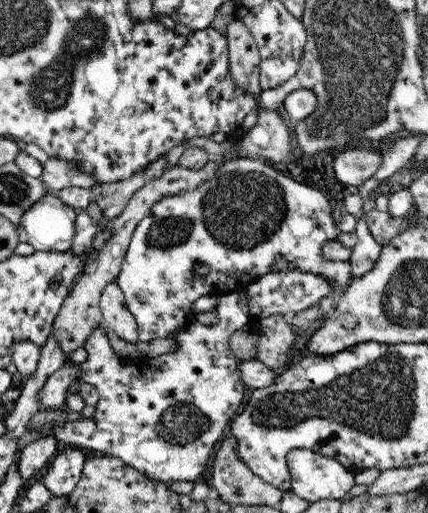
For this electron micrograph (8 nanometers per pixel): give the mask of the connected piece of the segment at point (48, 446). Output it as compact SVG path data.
M47 436L29 443L19 451L16 462L22 481L29 483L40 477L56 453L56 440L55 436Z

